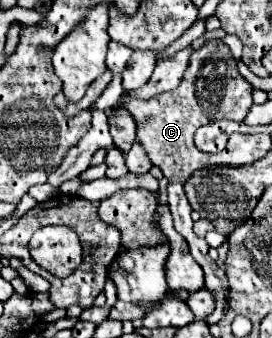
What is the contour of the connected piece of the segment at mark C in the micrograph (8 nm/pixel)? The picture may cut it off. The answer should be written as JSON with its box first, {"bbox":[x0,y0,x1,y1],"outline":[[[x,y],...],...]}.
{"bbox":[125,41,253,183],"outline":[[[209,41],[191,55],[189,67],[177,89],[173,89],[171,93],[157,95],[149,101],[125,99],[125,107],[137,121],[137,137],[143,149],[147,151],[151,161],[163,171],[169,183],[173,181],[185,183],[197,169],[219,163],[217,155],[207,155],[195,149],[193,135],[197,127],[209,125],[219,119],[233,119],[233,121],[245,119],[245,115],[253,105],[253,97],[251,97],[251,89],[237,89],[237,85],[241,83],[243,79],[237,73],[237,63],[233,61],[229,49],[221,41]]]}

